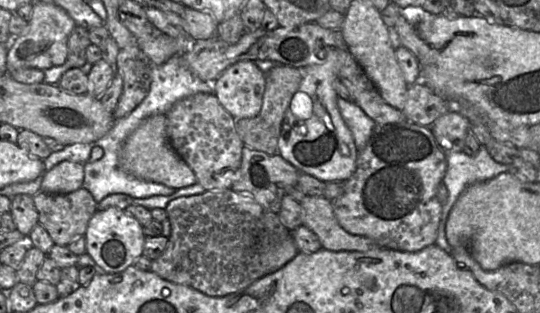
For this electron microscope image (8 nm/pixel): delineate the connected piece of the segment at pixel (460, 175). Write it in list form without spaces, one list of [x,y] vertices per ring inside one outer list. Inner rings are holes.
[[[481,145],[474,156],[463,151],[446,152],[447,170],[443,182],[448,189],[448,198],[442,206],[441,220],[435,244],[451,254],[453,247],[448,243],[445,226],[451,209],[461,193],[477,182],[487,181],[501,173],[509,171],[509,165],[496,162],[488,153],[485,145]]]

